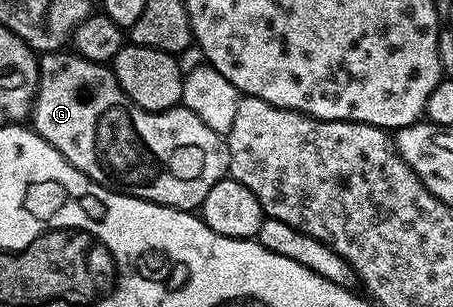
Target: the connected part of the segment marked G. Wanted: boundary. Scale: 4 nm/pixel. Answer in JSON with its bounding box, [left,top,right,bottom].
[31,50,229,212]

